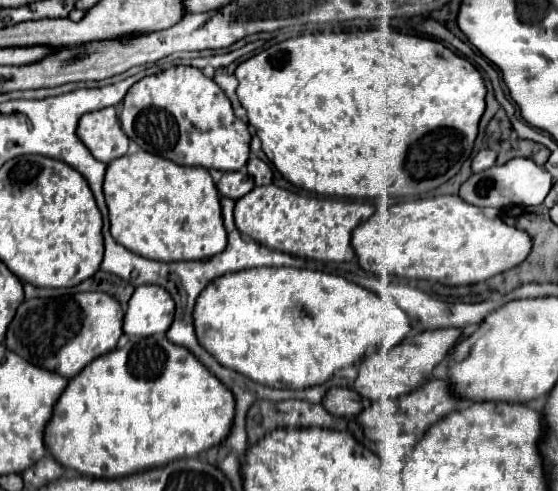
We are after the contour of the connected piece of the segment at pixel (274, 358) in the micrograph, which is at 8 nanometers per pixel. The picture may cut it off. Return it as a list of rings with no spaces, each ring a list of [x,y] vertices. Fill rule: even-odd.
[[[250,268],[250,270],[240,270],[240,272],[230,272],[230,274],[224,274],[220,276],[218,280],[214,278],[198,296],[196,300],[196,306],[194,306],[194,312],[192,312],[192,318],[194,318],[194,332],[196,332],[196,338],[198,342],[204,346],[204,350],[208,354],[212,354],[222,366],[234,370],[234,372],[240,372],[242,376],[258,382],[258,384],[266,384],[270,388],[308,388],[308,386],[316,386],[316,384],[322,384],[326,382],[328,378],[332,378],[332,374],[340,368],[346,368],[346,366],[354,366],[358,360],[362,360],[364,354],[368,354],[368,350],[372,348],[392,348],[392,344],[398,344],[398,340],[406,338],[410,334],[410,320],[406,316],[406,312],[402,308],[398,308],[398,304],[394,302],[394,298],[380,298],[378,294],[354,284],[354,282],[348,282],[344,280],[342,276],[334,276],[334,274],[326,274],[326,272],[318,272],[318,270],[300,270],[300,268]],[[294,310],[306,310],[306,316],[304,318],[298,318],[298,312]]]

